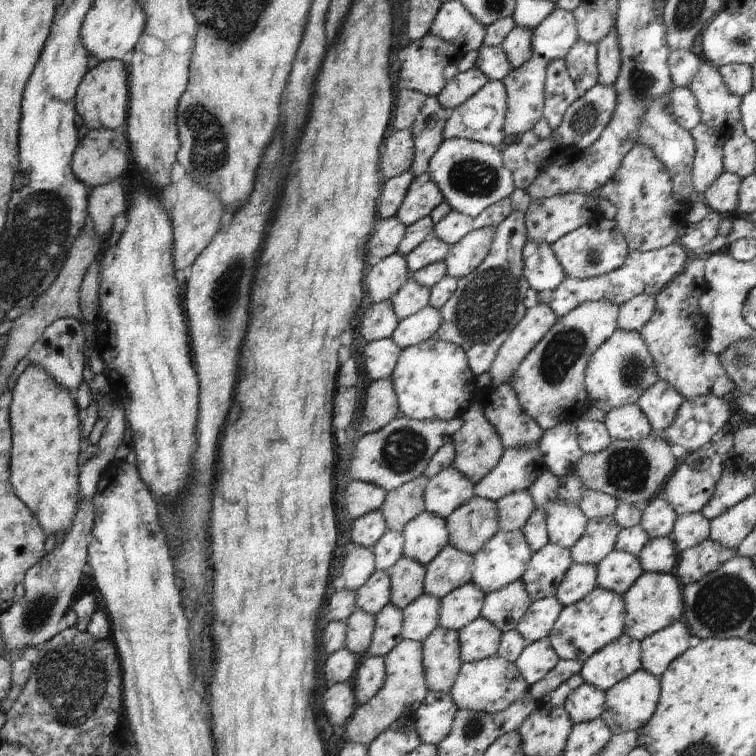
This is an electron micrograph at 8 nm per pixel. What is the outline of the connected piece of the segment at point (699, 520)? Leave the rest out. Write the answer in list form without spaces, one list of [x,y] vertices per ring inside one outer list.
[[[700,512],[679,516],[674,522],[670,538],[678,554],[710,536],[710,521]]]

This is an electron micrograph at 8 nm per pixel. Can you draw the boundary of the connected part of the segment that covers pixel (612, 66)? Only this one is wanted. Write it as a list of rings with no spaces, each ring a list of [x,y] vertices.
[[[615,29],[600,40],[598,47],[598,82],[602,86],[612,86],[618,80],[620,74],[620,46],[618,46],[618,36]]]

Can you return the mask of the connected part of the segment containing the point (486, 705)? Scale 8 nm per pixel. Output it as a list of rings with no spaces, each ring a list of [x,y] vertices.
[[[496,654],[476,662],[463,663],[449,693],[452,702],[460,710],[496,714],[510,708],[510,704],[522,700],[529,687],[518,667]]]

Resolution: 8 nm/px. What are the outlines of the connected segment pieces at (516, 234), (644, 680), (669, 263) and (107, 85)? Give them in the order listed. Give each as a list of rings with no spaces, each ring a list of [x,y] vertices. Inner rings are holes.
[[[524,188],[514,189],[509,198],[512,210],[506,220],[498,225],[488,256],[474,272],[458,279],[456,292],[440,308],[442,324],[436,336],[444,342],[460,346],[466,352],[468,366],[475,377],[489,372],[500,346],[508,340],[508,336],[527,311],[524,298],[529,284],[522,276],[522,248],[529,241],[524,218],[533,200]]]
[[[644,669],[628,675],[624,680],[617,682],[612,688],[606,691],[606,702],[604,702],[604,712],[600,718],[608,726],[613,735],[620,733],[630,733],[638,730],[652,718],[658,698],[660,698],[660,679]]]
[[[678,241],[654,251],[630,251],[624,264],[610,274],[584,280],[566,277],[554,291],[549,307],[560,318],[586,301],[606,301],[620,306],[642,293],[657,295],[675,276],[684,272],[686,264],[693,257],[695,255],[688,252]]]
[[[102,60],[93,63],[80,81],[75,94],[75,110],[83,118],[84,124],[106,130],[123,130],[128,114],[128,67],[120,60]]]

